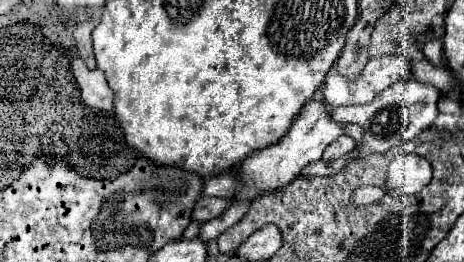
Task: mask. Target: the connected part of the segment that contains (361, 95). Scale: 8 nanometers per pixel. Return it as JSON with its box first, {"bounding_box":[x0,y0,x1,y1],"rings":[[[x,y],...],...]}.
{"bounding_box":[325,56,407,106],"rings":[[[399,56],[371,58],[357,78],[329,72],[325,76],[325,100],[333,106],[363,106],[405,76],[407,64]]]}

